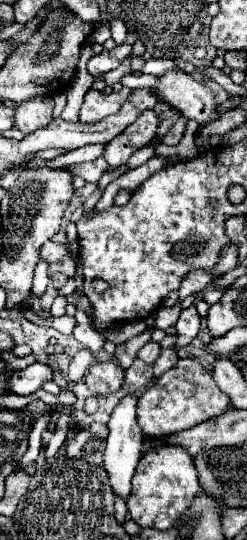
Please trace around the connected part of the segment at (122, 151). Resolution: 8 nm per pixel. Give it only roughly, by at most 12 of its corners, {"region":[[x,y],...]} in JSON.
{"region":[[153,110],[133,122],[105,146],[111,168],[127,164],[135,150],[147,146],[159,128]]}

